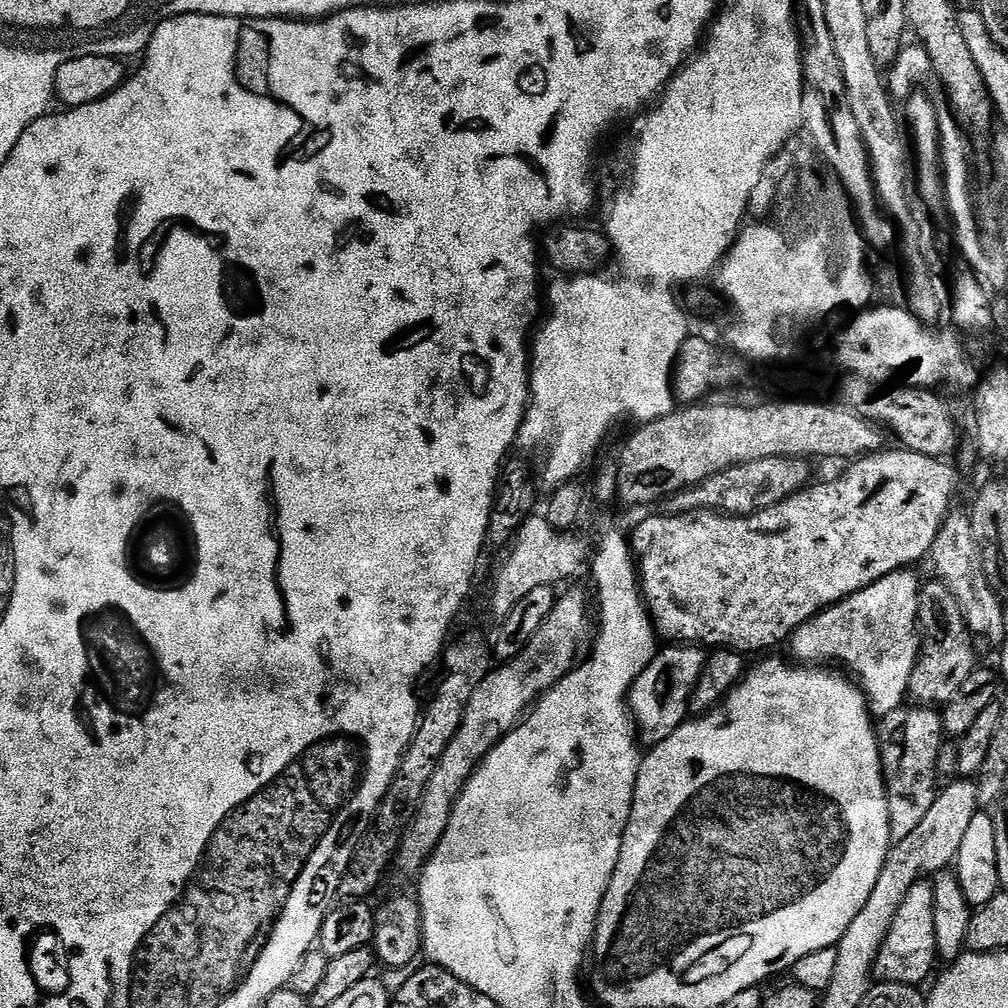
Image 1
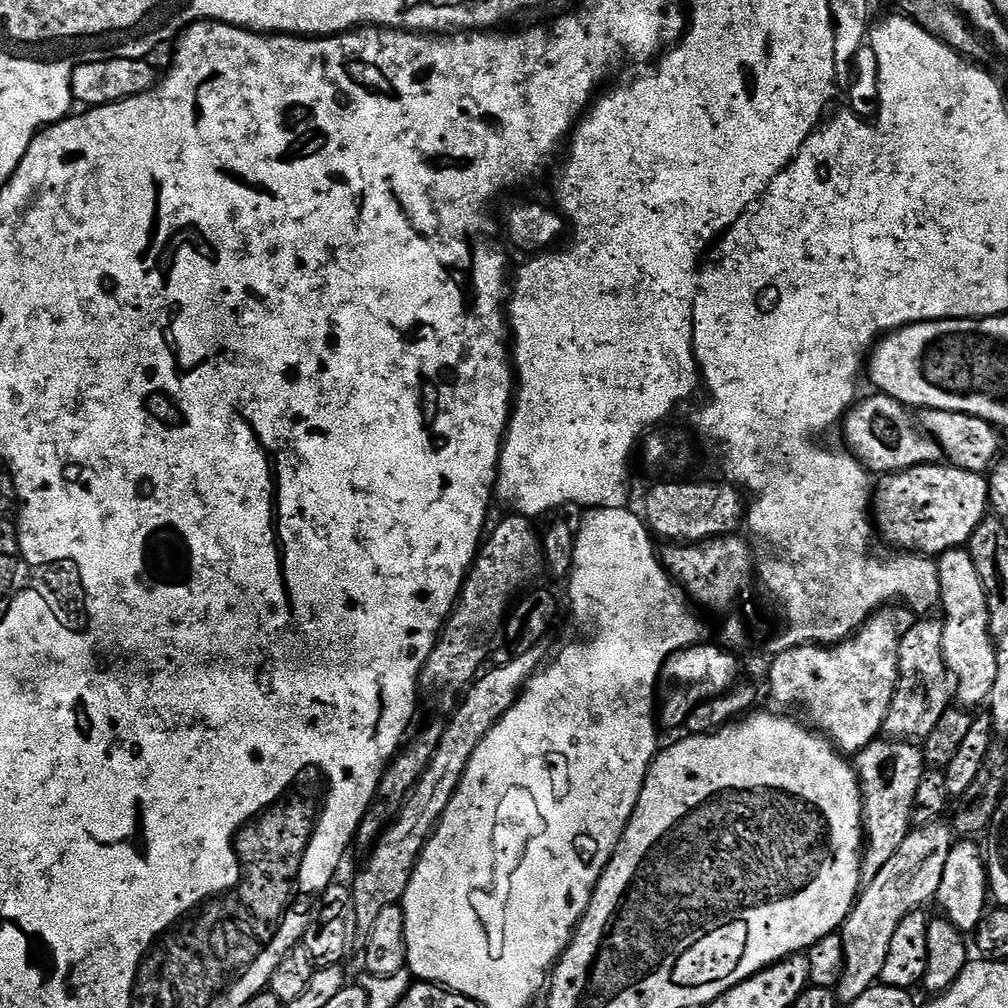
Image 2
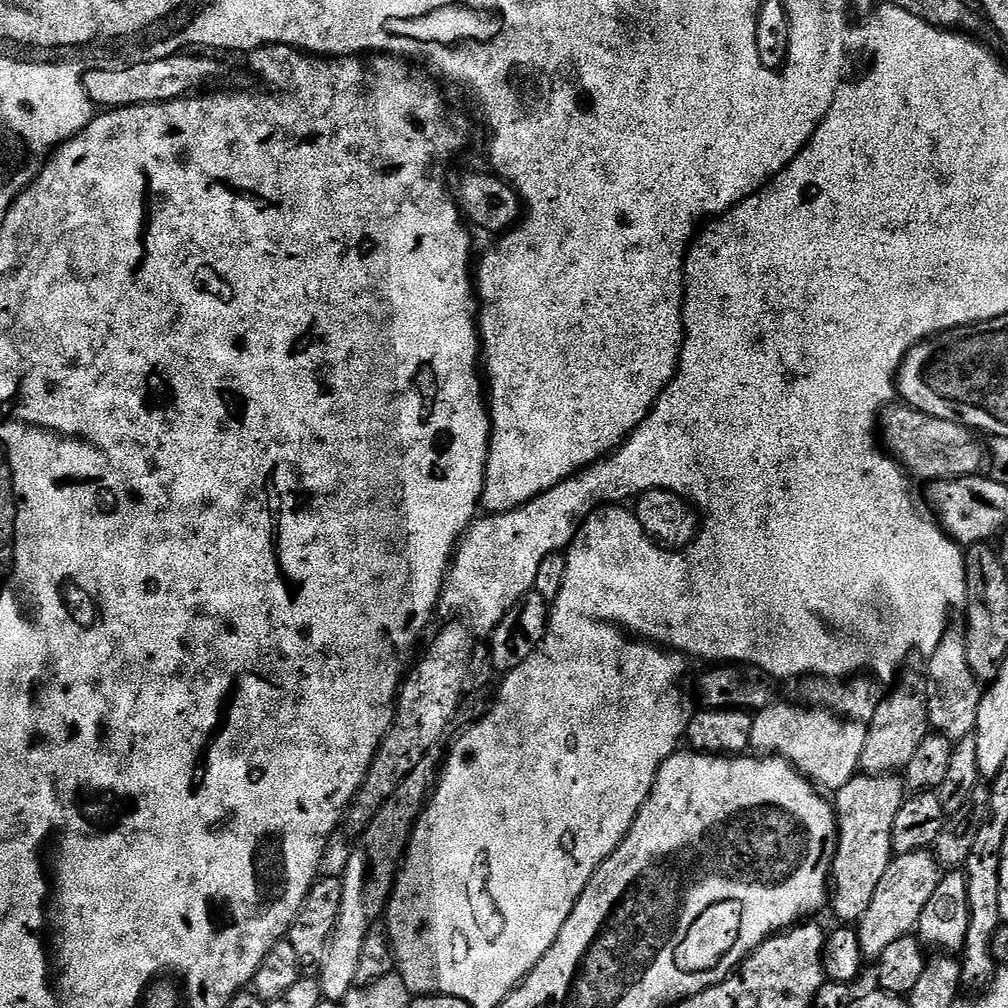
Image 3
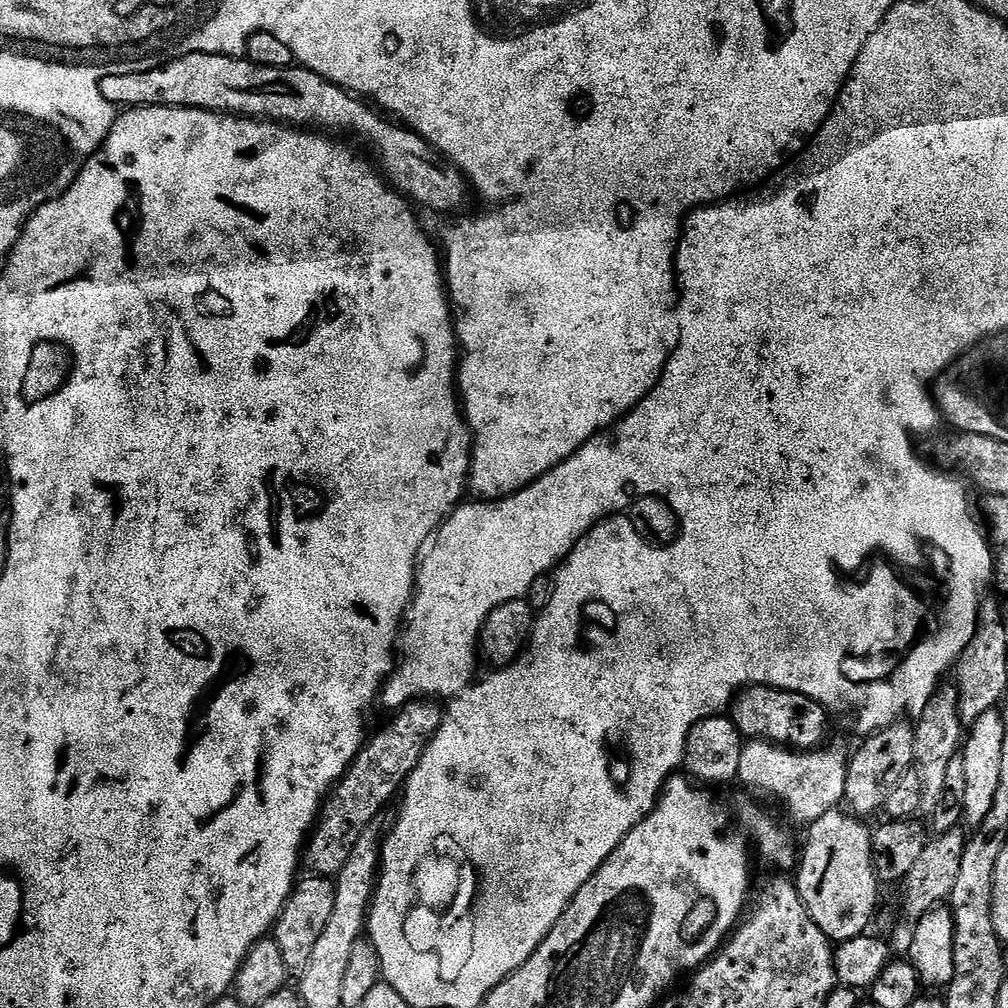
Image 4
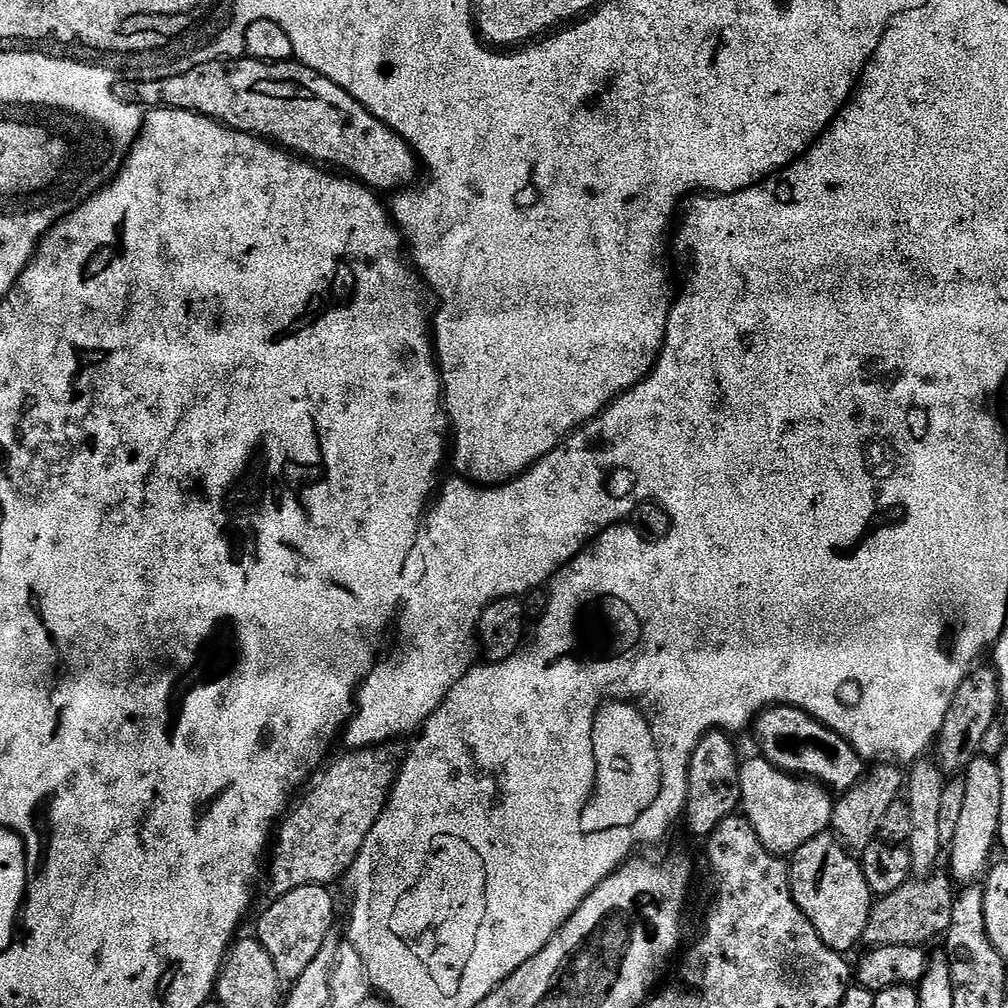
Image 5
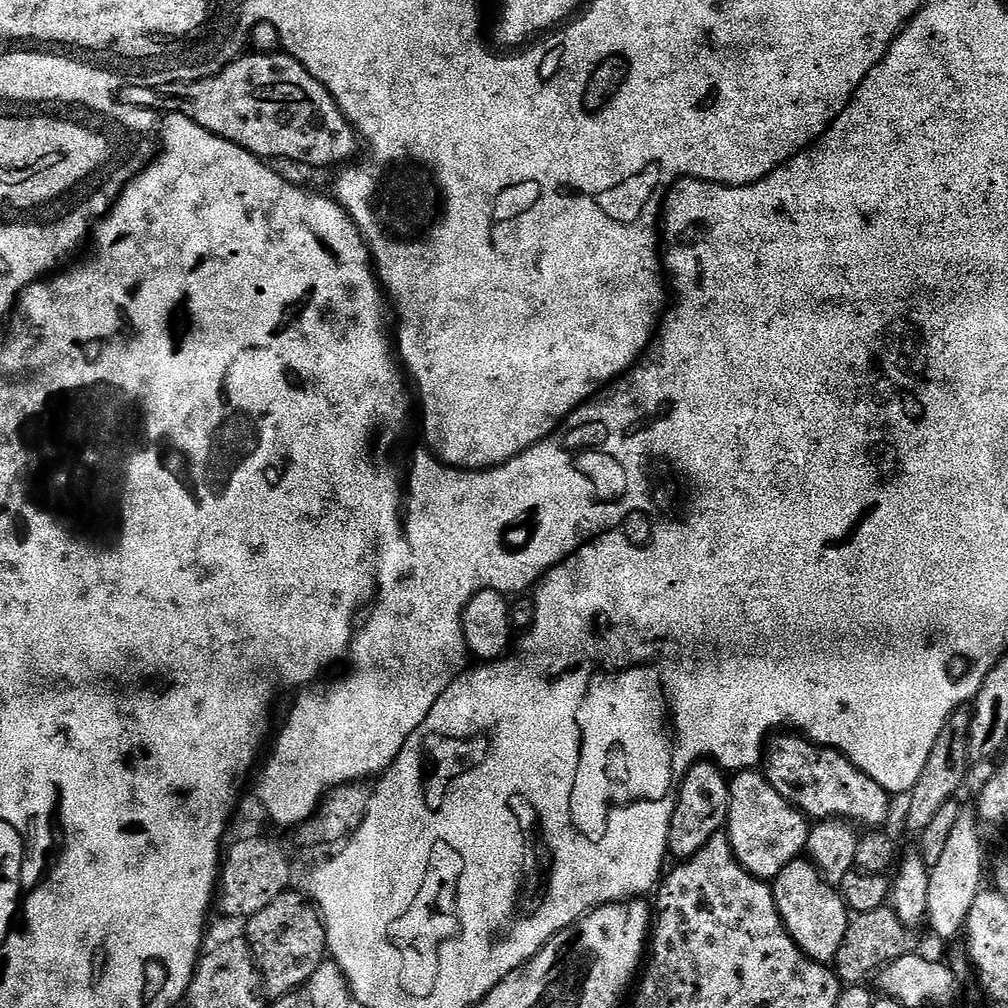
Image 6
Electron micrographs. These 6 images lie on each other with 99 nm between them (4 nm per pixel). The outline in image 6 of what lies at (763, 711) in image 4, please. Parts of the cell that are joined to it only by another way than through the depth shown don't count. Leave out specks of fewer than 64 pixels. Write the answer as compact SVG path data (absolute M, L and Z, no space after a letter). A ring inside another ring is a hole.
M784 730L767 741L762 760L764 777L772 783L774 790L813 821L847 820L857 826L865 824L865 829L876 830L888 820L890 793L836 748L813 744L803 734Z

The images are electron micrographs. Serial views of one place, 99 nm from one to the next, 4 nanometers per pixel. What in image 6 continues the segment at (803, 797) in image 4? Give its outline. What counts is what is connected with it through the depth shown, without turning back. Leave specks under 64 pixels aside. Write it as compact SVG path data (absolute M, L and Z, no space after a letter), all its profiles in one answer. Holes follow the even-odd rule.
M745 770L735 773L730 780L730 810L728 811L728 822L726 825L726 835L728 843L732 845L736 860L752 876L757 876L759 880L771 882L791 860L797 859L807 849L808 830L810 827L809 817L799 812L791 802L782 798L778 790L764 777L763 771Z

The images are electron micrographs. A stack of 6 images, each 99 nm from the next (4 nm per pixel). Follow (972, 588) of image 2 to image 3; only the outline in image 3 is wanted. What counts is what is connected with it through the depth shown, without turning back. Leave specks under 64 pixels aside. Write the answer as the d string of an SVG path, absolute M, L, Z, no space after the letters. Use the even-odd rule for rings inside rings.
M949 627L942 642L938 644L938 650L932 652L927 661L927 664L929 663L927 675L934 689L934 699L928 709L928 718L931 727L941 737L952 742L969 739L975 733L982 695L981 681L976 679L968 661L968 638L965 629L960 628Z

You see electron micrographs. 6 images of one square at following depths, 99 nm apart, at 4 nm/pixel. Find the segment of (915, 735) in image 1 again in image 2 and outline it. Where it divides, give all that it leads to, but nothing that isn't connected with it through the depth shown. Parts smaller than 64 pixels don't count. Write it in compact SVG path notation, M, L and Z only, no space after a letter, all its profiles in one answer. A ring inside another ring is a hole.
M877 738L858 753L854 767L860 778L860 796L864 800L866 847L862 853L862 876L865 881L870 881L890 861L914 828L914 798L926 771L926 761L923 751L915 743Z

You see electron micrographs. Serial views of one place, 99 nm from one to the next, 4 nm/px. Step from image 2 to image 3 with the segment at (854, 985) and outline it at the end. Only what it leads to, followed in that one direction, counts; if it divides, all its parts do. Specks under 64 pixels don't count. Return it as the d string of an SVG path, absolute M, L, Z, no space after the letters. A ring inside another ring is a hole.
M914 851L893 857L886 873L878 882L877 889L874 890L869 909L856 926L861 952L865 959L878 960L891 943L909 935L915 929L922 909L926 907L926 902L930 902L930 894L934 894L941 875L942 869L931 851Z

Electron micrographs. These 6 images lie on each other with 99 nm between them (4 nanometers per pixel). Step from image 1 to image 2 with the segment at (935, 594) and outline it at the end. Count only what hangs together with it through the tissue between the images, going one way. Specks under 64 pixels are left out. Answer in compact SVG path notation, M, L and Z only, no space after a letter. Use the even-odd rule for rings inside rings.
M920 618L916 625L907 633L906 631L900 638L900 649L898 650L898 670L900 677L896 683L896 693L890 702L890 710L884 719L883 731L889 737L897 740L907 740L909 742L923 741L925 736L938 726L938 718L953 703L954 688L950 683L948 667L942 658L942 634L944 633L943 623L939 619L928 620L932 618Z

